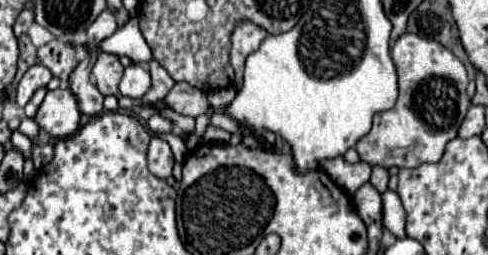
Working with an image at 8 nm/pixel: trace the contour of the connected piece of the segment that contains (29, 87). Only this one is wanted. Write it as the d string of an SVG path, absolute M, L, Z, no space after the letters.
M34 65L34 67L30 67L30 69L24 73L24 77L22 77L20 85L18 85L16 103L18 103L20 107L24 107L38 89L42 89L42 87L48 85L50 79L52 79L52 73L50 73L44 65Z

